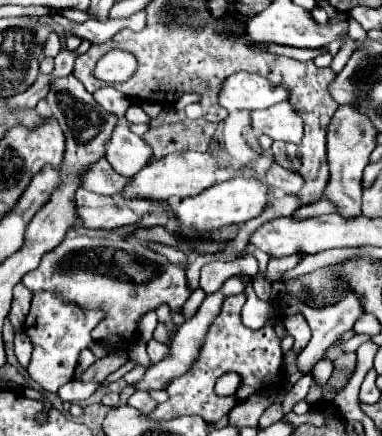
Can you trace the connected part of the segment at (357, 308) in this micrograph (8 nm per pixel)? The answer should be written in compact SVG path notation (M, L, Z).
M347 289L345 297L343 297L341 301L337 301L337 303L333 303L333 305L327 305L327 307L323 307L323 309L305 307L305 305L297 303L295 299L291 299L289 295L285 295L285 297L283 297L283 313L287 313L287 315L289 315L289 313L303 313L305 319L307 319L307 323L309 323L309 327L311 327L311 341L309 341L309 345L299 353L299 359L297 359L299 369L301 369L303 373L309 373L309 371L313 369L313 365L323 357L323 353L327 351L327 347L331 347L331 343L333 343L343 331L351 329L353 323L363 315L363 303L359 303L359 297L357 297L351 289Z

